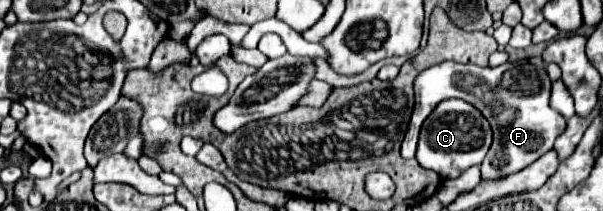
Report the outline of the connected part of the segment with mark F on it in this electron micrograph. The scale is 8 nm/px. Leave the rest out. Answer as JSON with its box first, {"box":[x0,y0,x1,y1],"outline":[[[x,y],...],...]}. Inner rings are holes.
{"box":[402,57,566,181],"outline":[[[542,57],[508,61],[500,67],[478,67],[470,63],[454,63],[444,61],[422,71],[414,81],[416,105],[412,111],[412,119],[402,141],[402,157],[412,159],[416,155],[420,127],[426,117],[434,111],[434,107],[444,99],[464,99],[472,103],[492,125],[494,141],[492,147],[482,161],[482,181],[500,179],[510,173],[522,171],[526,165],[532,165],[538,157],[554,147],[556,137],[566,129],[564,117],[548,105],[550,99],[550,77],[546,73],[546,65]]]}

